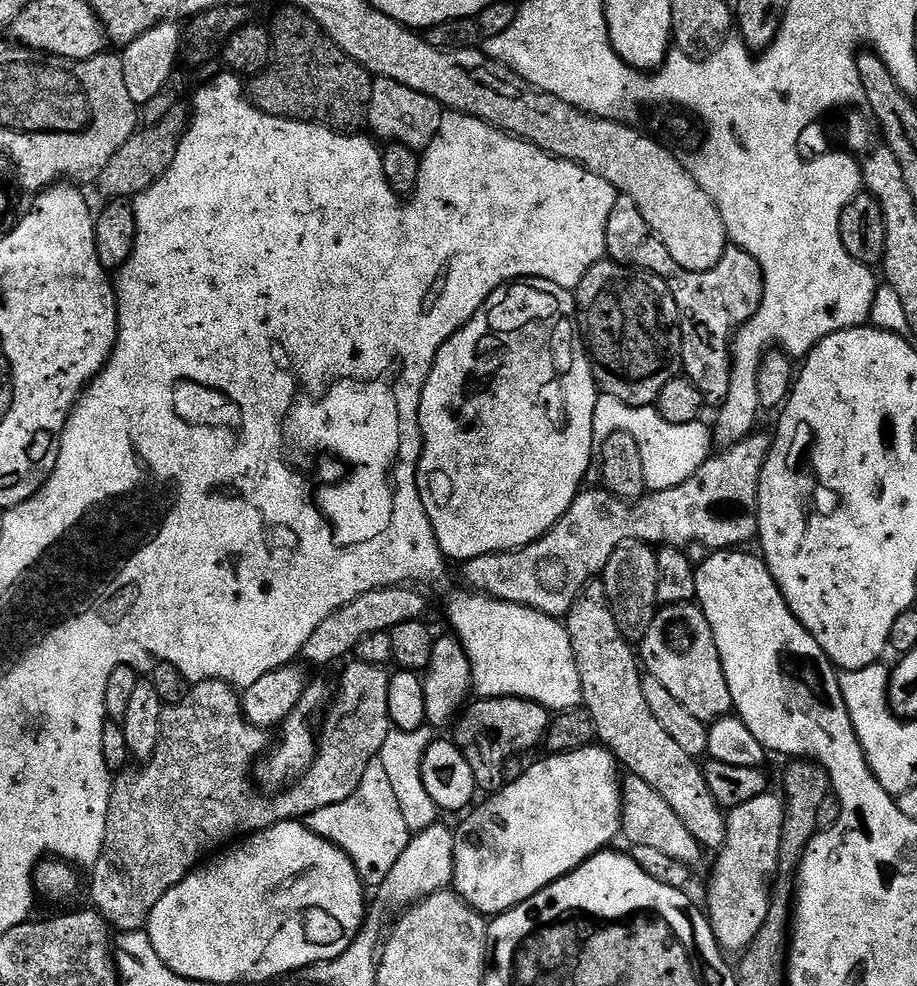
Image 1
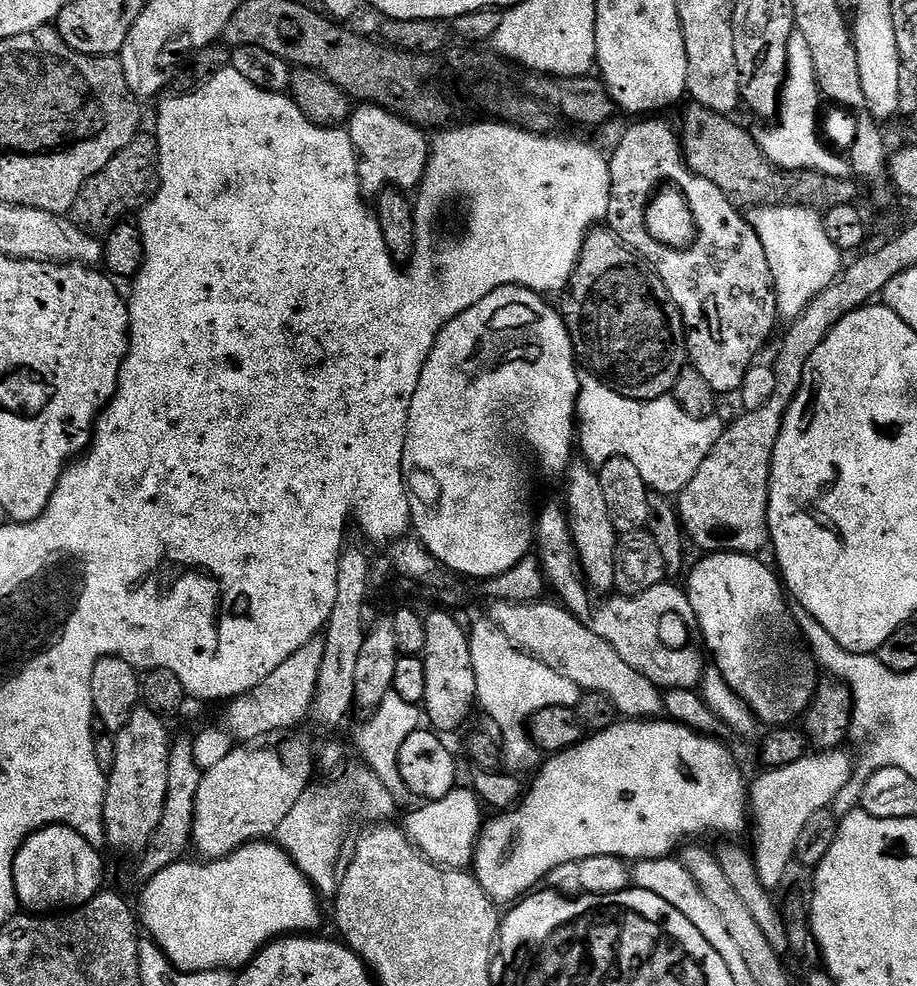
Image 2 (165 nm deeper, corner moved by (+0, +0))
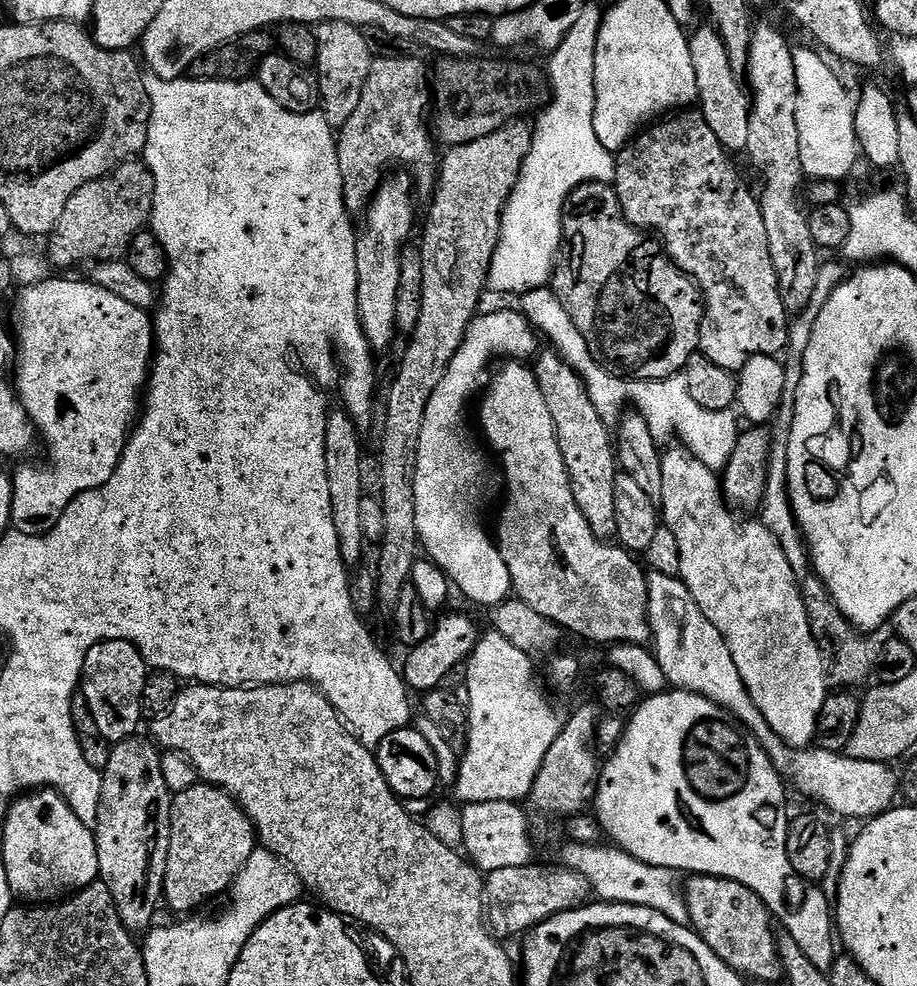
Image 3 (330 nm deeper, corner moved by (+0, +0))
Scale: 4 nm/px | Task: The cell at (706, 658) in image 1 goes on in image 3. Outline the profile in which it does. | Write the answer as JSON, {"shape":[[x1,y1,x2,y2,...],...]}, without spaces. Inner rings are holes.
{"shape":[[504,362,500,368,500,373,492,380,492,385,488,388,488,393,484,396,484,401,480,404,480,424,484,427,484,436,492,443,494,451,500,455,500,460,504,463,504,476,508,479,508,497,504,500,504,509,500,512,500,521,494,524,494,539,496,547,502,554,502,562,506,562,506,570,510,570,512,579,512,591,515,599,522,601,530,610,537,614,542,614,550,622,554,622,565,633,573,632,576,636,581,636,584,640,593,640,596,644,608,644,615,646,618,644,643,644,649,643,652,631,648,625,648,580,646,572,636,565,637,557,633,553,617,546,615,543,599,540,590,530,590,524,586,518,582,518,582,510,578,510,578,502,574,502,574,494,570,490,570,478,566,470,566,462,562,462,562,450,556,441,556,431,554,430,554,418,550,418,550,409,546,407,546,398,542,398,542,390,536,381,535,371,528,368,524,362]]}

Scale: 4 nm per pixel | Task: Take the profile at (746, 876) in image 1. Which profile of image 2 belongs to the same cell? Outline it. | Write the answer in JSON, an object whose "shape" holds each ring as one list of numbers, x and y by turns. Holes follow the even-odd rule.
{"shape":[[833,750,831,752,817,751,815,754,806,754,798,762,790,762,790,766,782,766,781,768,770,768,761,771,761,776,756,781,751,781,750,784,750,820,754,825,754,832,756,828,756,848,754,847,754,855,756,857,756,865,758,866,758,878,762,878,764,885,770,890,776,890,776,887,784,880,784,875,788,872,788,867,794,864,794,857,796,855,796,847,799,839,802,837,802,826,806,826,806,822,810,822,810,818,814,818,814,814,821,810,827,809,836,800,836,795,852,781,852,773,854,771,853,757,847,756,847,751]]}

